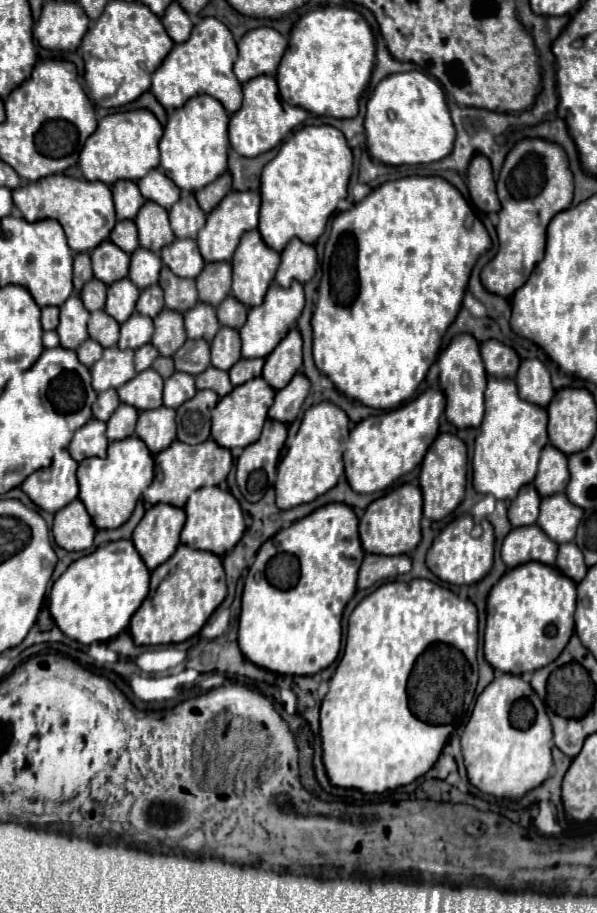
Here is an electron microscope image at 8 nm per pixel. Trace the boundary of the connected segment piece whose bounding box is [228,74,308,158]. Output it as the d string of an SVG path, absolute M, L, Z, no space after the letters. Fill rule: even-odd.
M256 76L252 82L244 84L244 102L238 112L230 116L230 146L246 158L256 158L258 154L264 154L272 150L276 144L282 142L286 134L290 134L296 126L300 126L306 120L308 112L298 106L290 106L280 98L276 80L272 76Z

